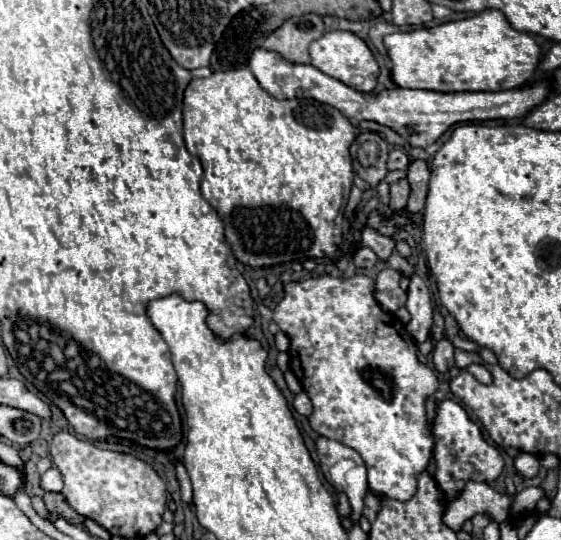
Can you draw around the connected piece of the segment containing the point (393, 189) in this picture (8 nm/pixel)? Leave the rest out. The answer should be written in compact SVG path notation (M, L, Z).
M406 178L390 184L390 208L394 208L396 212L404 210L408 194L410 194L410 184Z

